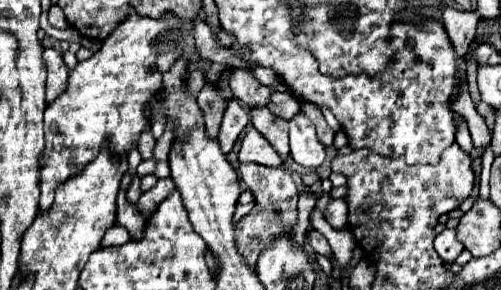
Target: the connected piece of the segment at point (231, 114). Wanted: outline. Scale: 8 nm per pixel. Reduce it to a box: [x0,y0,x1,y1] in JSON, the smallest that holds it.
[218,97,248,153]

